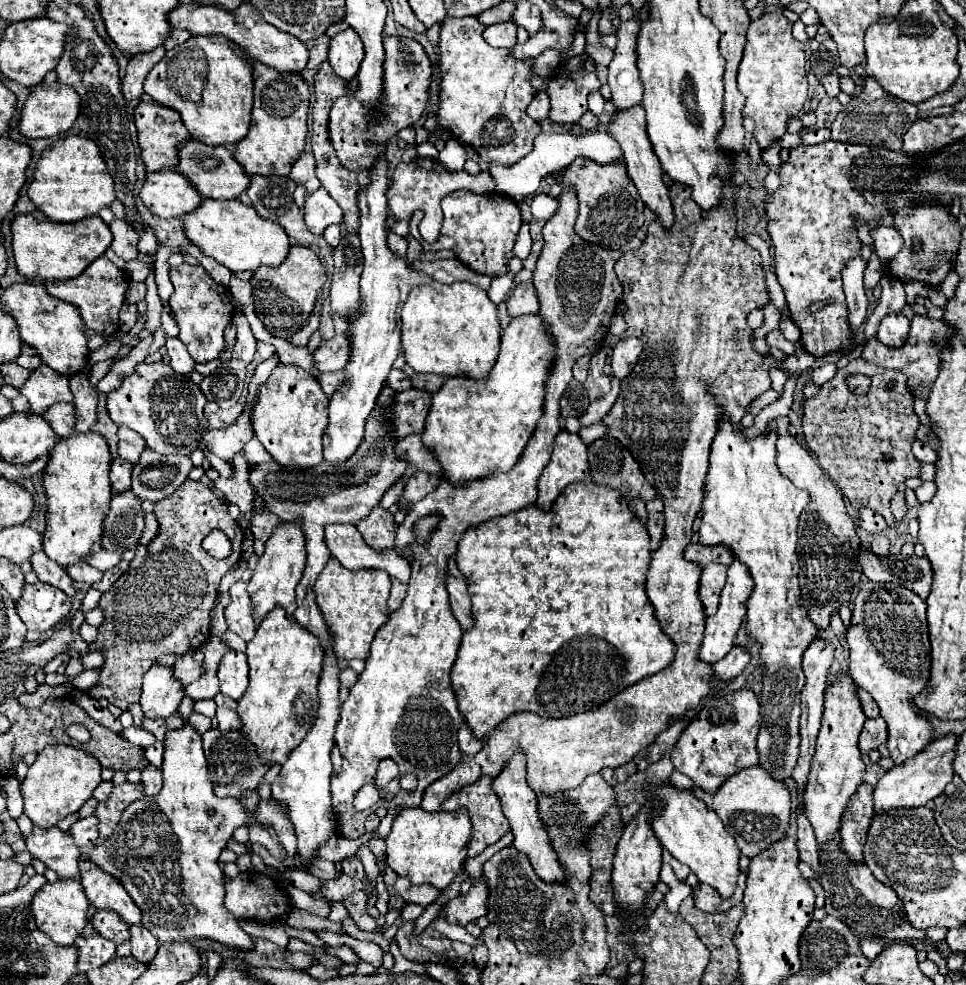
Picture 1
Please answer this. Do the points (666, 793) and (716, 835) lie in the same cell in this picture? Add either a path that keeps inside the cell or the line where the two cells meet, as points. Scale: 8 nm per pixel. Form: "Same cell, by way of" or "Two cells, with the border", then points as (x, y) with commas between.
Same cell, by way of (688, 826), (707, 832)

